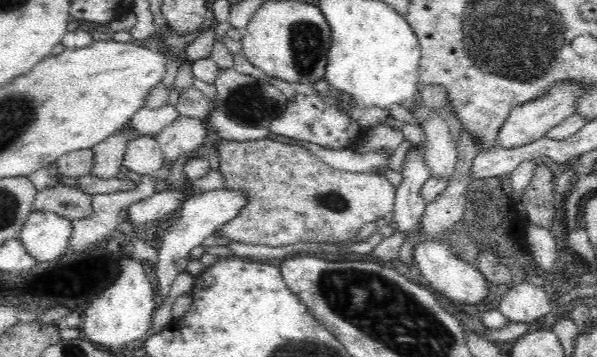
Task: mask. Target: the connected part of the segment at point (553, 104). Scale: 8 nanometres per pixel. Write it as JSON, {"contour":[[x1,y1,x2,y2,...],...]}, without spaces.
{"contour":[[559,80,541,97,516,105,510,112,506,123,499,129,499,145,511,149,521,147,521,145,532,144,537,139,545,137,549,129,563,123,563,121,578,111,577,101,579,101,579,97,581,97,581,86,579,84,575,84,571,80]]}

